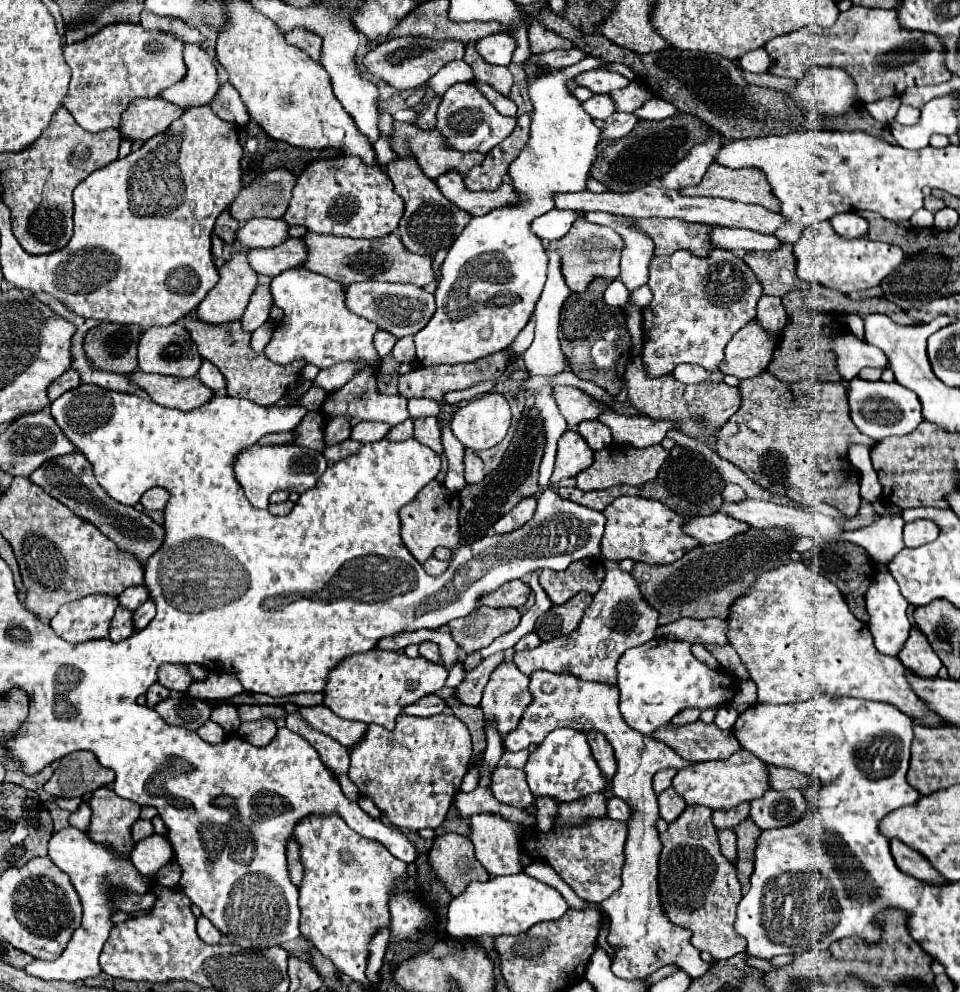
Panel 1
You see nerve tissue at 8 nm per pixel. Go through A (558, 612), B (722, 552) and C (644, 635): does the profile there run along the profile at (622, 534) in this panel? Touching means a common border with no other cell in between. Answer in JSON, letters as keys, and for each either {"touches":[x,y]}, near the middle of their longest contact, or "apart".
{"A":"apart","B":{"touches":[668,562]},"C":{"touches":[610,559]}}

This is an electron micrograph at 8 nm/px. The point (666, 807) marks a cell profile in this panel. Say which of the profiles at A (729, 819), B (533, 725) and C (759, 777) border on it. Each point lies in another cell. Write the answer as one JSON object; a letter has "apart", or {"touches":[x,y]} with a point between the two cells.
{"A":"apart","B":{"touches":[657,806]},"C":{"touches":[679,795]}}

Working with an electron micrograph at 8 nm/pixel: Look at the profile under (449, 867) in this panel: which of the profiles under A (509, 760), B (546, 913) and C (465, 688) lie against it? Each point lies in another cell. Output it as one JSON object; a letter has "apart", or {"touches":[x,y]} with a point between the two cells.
{"A":"apart","B":{"touches":[469,884]},"C":"apart"}

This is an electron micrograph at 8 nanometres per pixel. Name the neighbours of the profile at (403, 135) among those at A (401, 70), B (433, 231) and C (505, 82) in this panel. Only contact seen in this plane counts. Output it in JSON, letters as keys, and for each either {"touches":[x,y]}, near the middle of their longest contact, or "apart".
{"A":"apart","B":{"touches":[418,166]},"C":"apart"}

